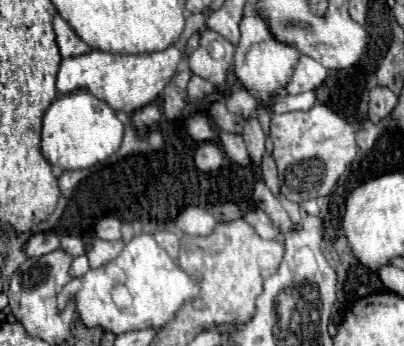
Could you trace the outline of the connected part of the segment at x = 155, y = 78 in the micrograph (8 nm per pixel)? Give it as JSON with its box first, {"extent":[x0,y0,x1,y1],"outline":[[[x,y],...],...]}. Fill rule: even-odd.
{"extent":[56,45,182,113],"outline":[[[174,45],[164,51],[146,55],[112,55],[102,51],[90,51],[86,55],[64,59],[60,63],[56,89],[60,95],[68,95],[68,91],[76,89],[88,89],[98,99],[104,99],[116,113],[134,113],[140,107],[152,103],[160,95],[160,91],[172,81],[180,59],[182,51]]]}

